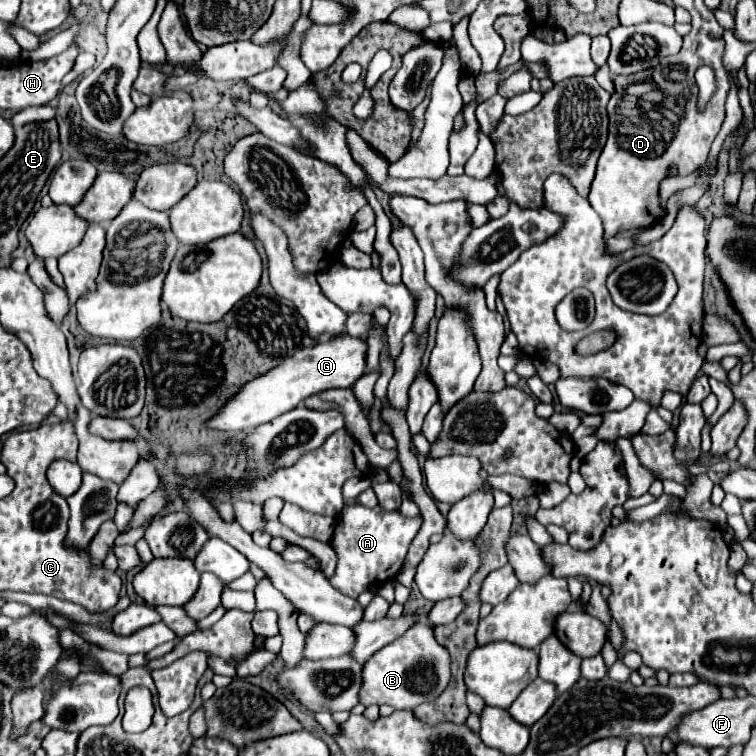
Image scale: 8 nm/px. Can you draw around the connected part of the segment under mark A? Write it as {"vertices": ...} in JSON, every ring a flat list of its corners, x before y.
{"vertices":[[352,477,344,483,344,509,342,515,336,519,336,529,330,539,330,547,338,555,336,573,330,577,332,587,342,591,344,595,358,599,360,593,368,591,372,583,378,579,396,577,400,567,404,565,408,547,416,537,422,517,404,517,400,511,386,511,382,507,368,509,358,501,358,495,366,489,368,479]]}

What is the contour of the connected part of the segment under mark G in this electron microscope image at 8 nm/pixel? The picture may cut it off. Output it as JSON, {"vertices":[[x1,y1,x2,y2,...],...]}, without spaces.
{"vertices":[[324,333,322,341,317,342,314,347,296,351,280,365,244,383,240,391,232,395,232,399,228,399,228,403,224,403,220,411,206,421,206,427,218,431,254,431,262,423,268,423,274,417,284,415,284,411,292,411,310,395,328,389,350,387,362,377,364,365,366,365,366,343,362,339,350,337,348,333,340,337,330,337]]}

